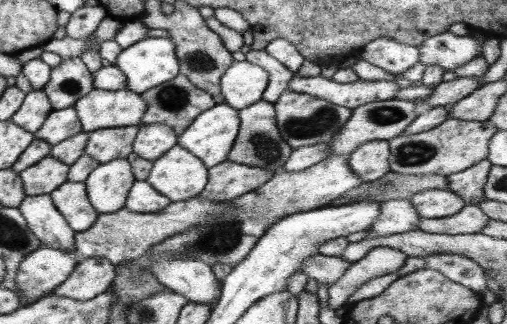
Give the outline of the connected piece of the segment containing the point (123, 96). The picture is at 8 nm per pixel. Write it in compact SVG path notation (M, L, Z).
M127 88L123 90L93 89L82 96L75 104L82 131L139 126L146 111L146 102L140 94Z

